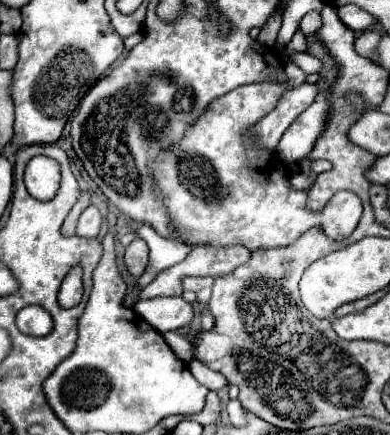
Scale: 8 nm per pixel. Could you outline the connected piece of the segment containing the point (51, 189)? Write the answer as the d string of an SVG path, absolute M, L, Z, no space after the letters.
M50 157L32 158L24 172L25 186L28 193L37 200L51 200L60 185L60 165Z

